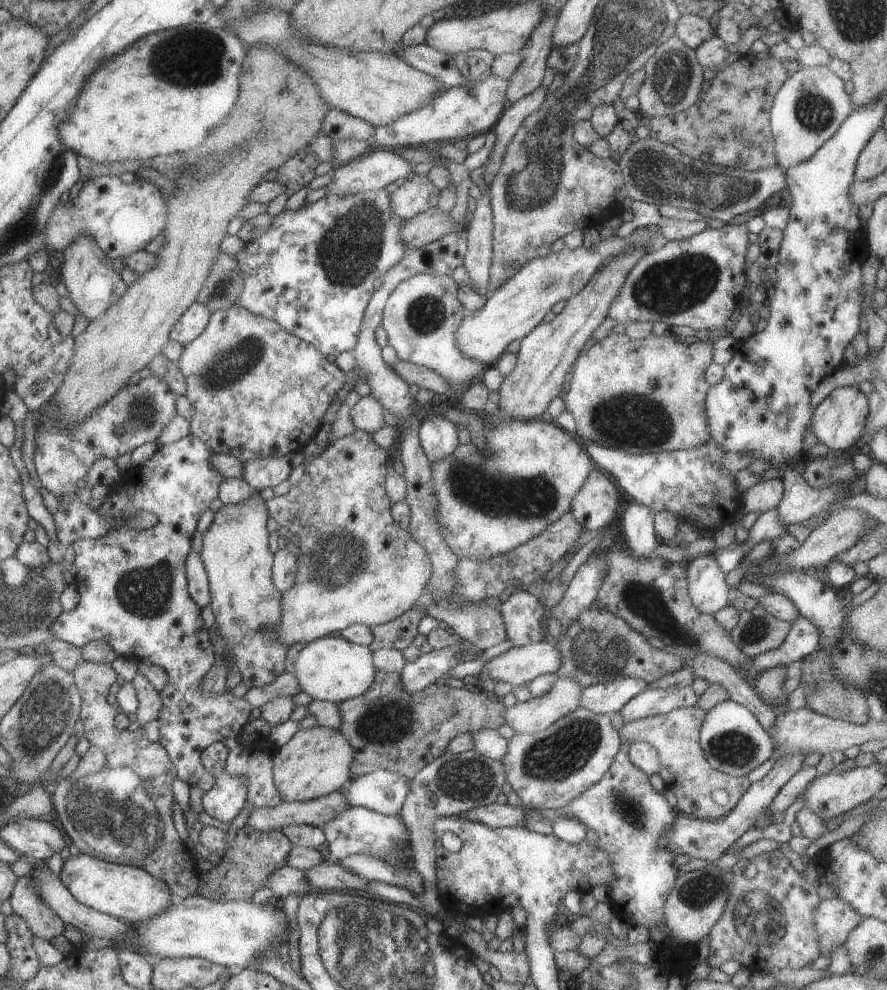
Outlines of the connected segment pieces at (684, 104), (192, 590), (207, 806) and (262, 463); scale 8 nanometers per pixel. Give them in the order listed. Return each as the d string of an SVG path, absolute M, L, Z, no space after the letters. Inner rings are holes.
M675 35L665 38L641 68L645 72L645 80L636 94L639 112L643 116L653 118L683 112L689 106L693 106L701 96L701 67L694 49L685 46Z
M191 550L185 558L185 574L187 579L187 590L191 600L202 609L210 604L210 590L208 578L200 554Z
M222 769L215 774L213 786L203 793L201 798L203 811L211 818L229 824L245 806L246 794L245 776L237 778Z
M291 452L277 458L273 456L243 462L241 479L256 491L273 488L287 479L291 470L299 466L303 458L300 452Z

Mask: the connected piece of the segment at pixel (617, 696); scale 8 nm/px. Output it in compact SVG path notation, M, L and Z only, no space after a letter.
M614 678L603 684L583 687L579 694L579 707L593 712L612 716L636 694L645 690L648 684L641 679Z

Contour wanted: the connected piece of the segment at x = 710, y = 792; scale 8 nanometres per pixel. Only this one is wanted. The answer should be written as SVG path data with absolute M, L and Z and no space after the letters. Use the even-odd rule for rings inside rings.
M679 707L663 714L624 722L618 735L625 742L647 742L659 756L659 776L676 798L675 811L705 820L721 819L742 798L749 780L733 777L709 766L700 747L699 732L706 712L697 707Z

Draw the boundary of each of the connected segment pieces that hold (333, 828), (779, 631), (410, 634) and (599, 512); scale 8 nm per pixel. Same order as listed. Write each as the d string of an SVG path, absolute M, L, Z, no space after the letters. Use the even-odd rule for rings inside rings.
M349 807L341 816L333 817L322 828L326 844L325 855L331 862L339 862L347 856L356 854L366 854L371 858L385 861L387 854L397 854L399 858L412 858L411 848L405 848L405 844L410 846L409 830L405 828L405 822L398 814L382 815L365 807Z
M757 605L753 610L739 611L737 624L728 633L731 642L751 657L777 648L790 626L790 622L773 618Z
M417 604L385 624L370 627L374 635L374 641L368 646L370 650L395 648L401 651L407 648L417 634L419 621L424 617L421 608L422 606Z
M599 468L591 469L571 500L569 512L584 530L597 532L616 521L619 490Z

